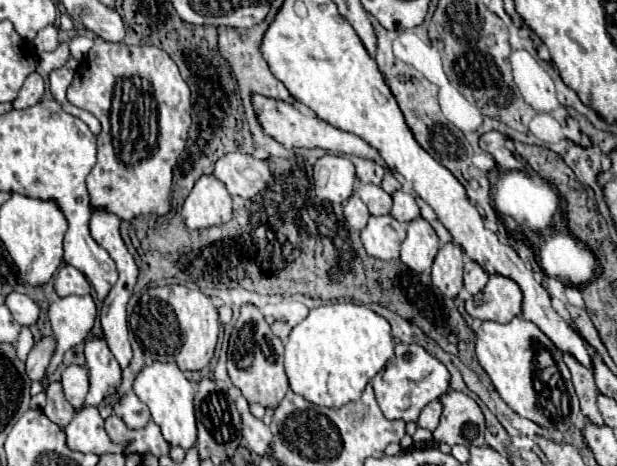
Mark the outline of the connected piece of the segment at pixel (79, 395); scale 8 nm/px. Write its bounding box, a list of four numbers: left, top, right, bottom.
[62,364,88,408]

